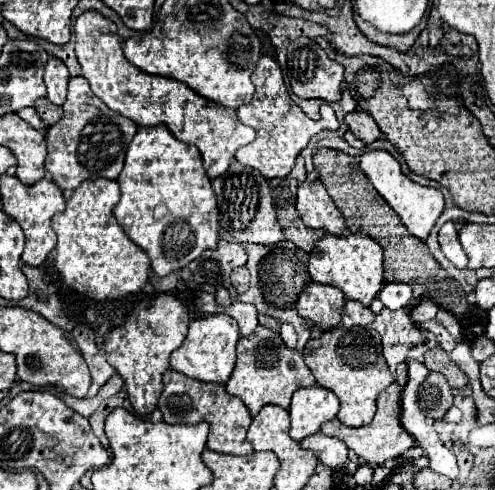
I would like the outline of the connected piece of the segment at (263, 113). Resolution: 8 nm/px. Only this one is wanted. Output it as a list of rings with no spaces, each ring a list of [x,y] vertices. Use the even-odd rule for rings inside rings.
[[[260,57],[258,65],[252,73],[252,83],[256,87],[254,99],[248,105],[238,107],[238,119],[244,125],[254,127],[256,139],[252,143],[240,147],[234,157],[242,165],[248,165],[248,167],[260,171],[262,177],[266,177],[266,179],[286,177],[294,167],[294,159],[308,145],[310,137],[314,137],[316,133],[322,131],[320,121],[312,121],[310,117],[306,117],[302,113],[302,109],[298,105],[294,105],[284,81],[282,81],[280,65],[272,57]]]

